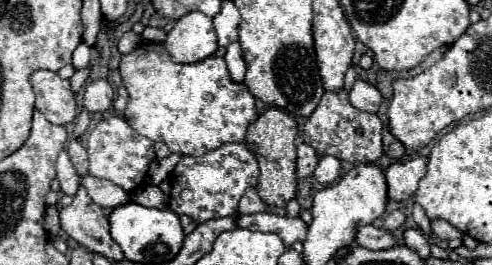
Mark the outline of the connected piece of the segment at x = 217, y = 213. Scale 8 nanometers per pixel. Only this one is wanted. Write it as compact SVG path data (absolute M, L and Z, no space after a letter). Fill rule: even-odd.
M226 143L202 157L182 157L178 161L178 165L174 167L172 171L172 177L170 177L170 185L172 185L172 191L170 191L170 201L168 201L168 207L178 213L178 215L188 215L194 223L204 223L204 221L210 221L210 219L216 219L216 217L230 217L230 215L236 215L238 213L238 201L240 197L244 195L244 191L248 187L256 187L258 185L258 175L260 175L260 169L258 169L258 161L256 157L246 149L244 143Z

